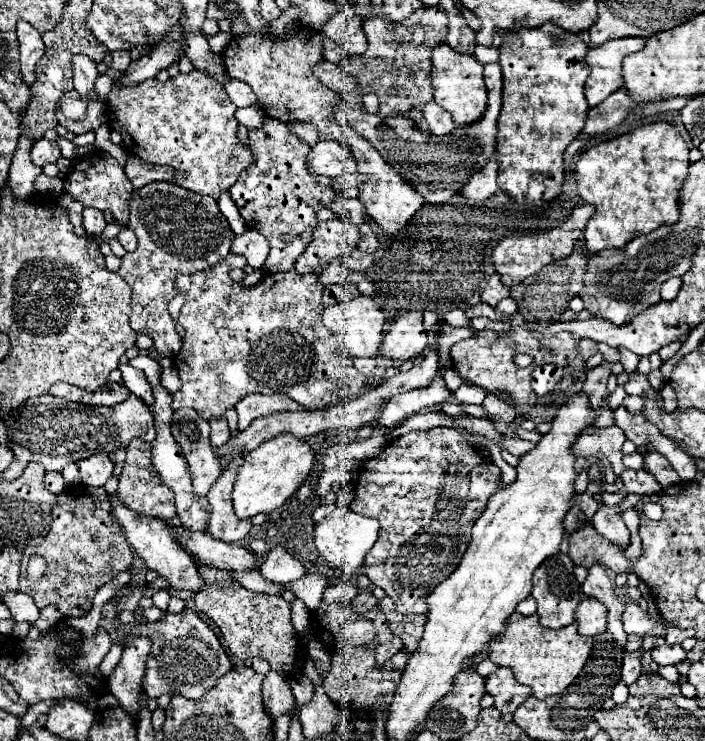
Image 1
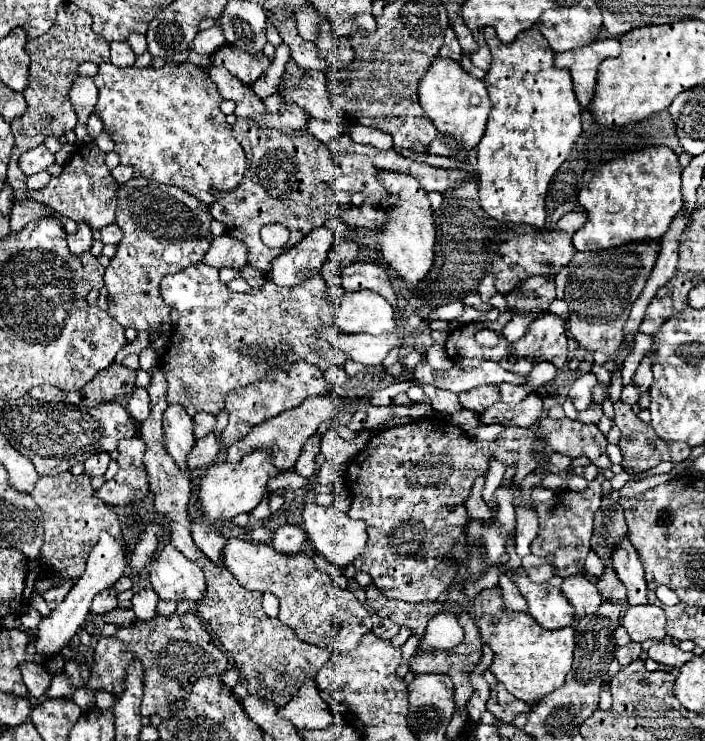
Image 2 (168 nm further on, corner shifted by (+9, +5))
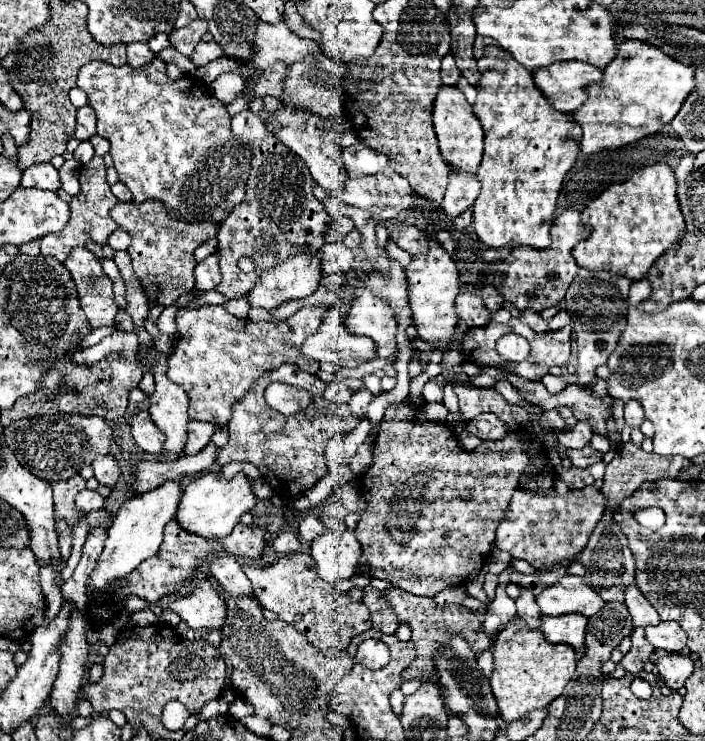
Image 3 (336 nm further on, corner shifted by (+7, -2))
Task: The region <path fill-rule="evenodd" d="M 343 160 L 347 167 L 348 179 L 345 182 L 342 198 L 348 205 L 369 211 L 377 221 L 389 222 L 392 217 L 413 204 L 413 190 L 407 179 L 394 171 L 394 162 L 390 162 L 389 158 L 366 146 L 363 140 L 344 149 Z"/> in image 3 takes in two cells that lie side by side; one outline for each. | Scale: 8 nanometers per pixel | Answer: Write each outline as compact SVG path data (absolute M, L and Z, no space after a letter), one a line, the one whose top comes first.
M363 140L344 149L343 160L347 167L348 178L361 178L381 172L382 168L394 168L394 162L390 162L389 158L366 146Z
M387 167L370 176L348 178L342 198L348 205L369 211L377 221L389 222L413 204L413 195L407 179Z

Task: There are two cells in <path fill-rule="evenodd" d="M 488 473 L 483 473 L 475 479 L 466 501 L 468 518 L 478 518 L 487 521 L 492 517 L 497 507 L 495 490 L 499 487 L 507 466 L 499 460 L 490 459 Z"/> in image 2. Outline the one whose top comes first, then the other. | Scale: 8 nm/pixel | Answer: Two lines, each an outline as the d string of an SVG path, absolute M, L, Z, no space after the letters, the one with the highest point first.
M490 459L489 469L487 473L487 479L485 480L485 485L483 487L483 501L489 506L490 511L494 511L497 507L495 503L495 490L499 487L503 477L505 476L505 471L507 466L499 460Z
M483 473L475 479L470 494L466 501L466 510L468 518L478 518L478 520L487 521L492 517L493 512L490 511L489 506L483 501L483 487L487 473Z

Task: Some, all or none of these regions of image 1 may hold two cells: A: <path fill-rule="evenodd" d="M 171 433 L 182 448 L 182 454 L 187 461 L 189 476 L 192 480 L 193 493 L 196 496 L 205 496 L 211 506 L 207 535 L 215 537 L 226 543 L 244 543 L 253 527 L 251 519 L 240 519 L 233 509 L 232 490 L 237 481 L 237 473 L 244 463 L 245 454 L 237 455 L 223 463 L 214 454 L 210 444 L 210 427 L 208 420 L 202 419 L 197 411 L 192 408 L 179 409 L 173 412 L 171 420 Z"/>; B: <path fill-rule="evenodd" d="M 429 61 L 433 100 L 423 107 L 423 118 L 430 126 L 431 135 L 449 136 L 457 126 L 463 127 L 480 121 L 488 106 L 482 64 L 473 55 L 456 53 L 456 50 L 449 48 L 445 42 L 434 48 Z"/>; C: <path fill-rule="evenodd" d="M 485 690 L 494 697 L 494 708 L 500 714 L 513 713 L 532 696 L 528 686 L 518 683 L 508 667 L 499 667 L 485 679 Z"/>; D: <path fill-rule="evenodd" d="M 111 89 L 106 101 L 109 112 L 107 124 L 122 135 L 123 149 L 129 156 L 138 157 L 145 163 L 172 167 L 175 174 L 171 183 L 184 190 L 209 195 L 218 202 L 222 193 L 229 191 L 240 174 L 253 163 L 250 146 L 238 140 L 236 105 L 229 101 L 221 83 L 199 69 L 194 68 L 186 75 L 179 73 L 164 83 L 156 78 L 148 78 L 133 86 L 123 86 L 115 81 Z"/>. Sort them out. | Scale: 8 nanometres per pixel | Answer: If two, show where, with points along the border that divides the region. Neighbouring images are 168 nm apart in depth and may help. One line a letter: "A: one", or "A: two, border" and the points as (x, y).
A: two, border (224, 463), (219, 476), (206, 495)
B: two, border (433, 100), (451, 114), (453, 121), (457, 125)
C: one
D: one

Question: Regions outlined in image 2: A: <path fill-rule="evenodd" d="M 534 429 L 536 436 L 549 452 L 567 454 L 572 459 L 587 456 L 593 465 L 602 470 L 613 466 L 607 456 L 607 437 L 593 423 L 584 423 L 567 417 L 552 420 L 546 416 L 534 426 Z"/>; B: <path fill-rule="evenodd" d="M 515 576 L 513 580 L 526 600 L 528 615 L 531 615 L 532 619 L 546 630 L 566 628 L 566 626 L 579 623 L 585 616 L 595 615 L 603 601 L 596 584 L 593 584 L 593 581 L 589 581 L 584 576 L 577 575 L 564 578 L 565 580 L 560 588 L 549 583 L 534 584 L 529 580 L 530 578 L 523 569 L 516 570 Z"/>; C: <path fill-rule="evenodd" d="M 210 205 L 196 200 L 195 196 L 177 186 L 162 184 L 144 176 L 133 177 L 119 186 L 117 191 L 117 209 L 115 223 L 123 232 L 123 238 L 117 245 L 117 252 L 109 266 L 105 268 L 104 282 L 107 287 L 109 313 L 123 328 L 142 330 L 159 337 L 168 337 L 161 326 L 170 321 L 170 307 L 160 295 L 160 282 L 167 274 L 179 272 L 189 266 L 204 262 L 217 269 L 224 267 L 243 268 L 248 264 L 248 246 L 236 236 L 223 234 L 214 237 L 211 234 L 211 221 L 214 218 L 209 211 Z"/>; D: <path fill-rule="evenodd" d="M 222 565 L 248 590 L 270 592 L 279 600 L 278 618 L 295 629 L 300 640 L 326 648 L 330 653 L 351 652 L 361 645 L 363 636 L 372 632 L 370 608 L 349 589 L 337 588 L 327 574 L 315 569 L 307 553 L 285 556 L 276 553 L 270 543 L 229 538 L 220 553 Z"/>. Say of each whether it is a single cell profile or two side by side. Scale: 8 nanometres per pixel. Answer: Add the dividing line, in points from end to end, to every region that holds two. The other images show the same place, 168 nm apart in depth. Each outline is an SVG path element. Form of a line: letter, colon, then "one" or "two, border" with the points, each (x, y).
A: one
B: two, border (560, 588), (561, 594), (573, 608), (573, 621), (575, 623)
C: two, border (214, 237), (207, 249), (202, 261)
D: one

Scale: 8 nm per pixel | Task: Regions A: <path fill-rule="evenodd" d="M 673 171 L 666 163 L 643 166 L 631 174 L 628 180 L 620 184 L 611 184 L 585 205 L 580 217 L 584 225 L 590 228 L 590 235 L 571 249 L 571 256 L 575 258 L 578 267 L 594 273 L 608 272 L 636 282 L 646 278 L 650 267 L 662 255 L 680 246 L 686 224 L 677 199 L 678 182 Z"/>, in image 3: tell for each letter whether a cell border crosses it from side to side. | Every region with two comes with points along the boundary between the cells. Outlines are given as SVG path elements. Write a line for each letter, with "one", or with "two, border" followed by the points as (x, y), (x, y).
A: one

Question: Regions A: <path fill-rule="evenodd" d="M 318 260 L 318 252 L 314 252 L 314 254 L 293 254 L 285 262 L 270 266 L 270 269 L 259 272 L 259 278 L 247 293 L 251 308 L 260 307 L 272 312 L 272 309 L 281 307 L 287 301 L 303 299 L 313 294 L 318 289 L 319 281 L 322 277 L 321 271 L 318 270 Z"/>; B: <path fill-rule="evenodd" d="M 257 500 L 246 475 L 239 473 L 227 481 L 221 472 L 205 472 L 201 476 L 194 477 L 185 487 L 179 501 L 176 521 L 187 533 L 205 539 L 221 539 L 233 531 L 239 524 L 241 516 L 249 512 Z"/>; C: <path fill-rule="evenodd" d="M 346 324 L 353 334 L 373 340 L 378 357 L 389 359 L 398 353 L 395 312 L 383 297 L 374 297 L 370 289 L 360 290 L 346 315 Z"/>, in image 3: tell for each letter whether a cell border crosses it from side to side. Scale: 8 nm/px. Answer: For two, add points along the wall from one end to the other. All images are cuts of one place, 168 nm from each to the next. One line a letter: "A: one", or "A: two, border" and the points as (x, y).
A: one
B: one
C: one

